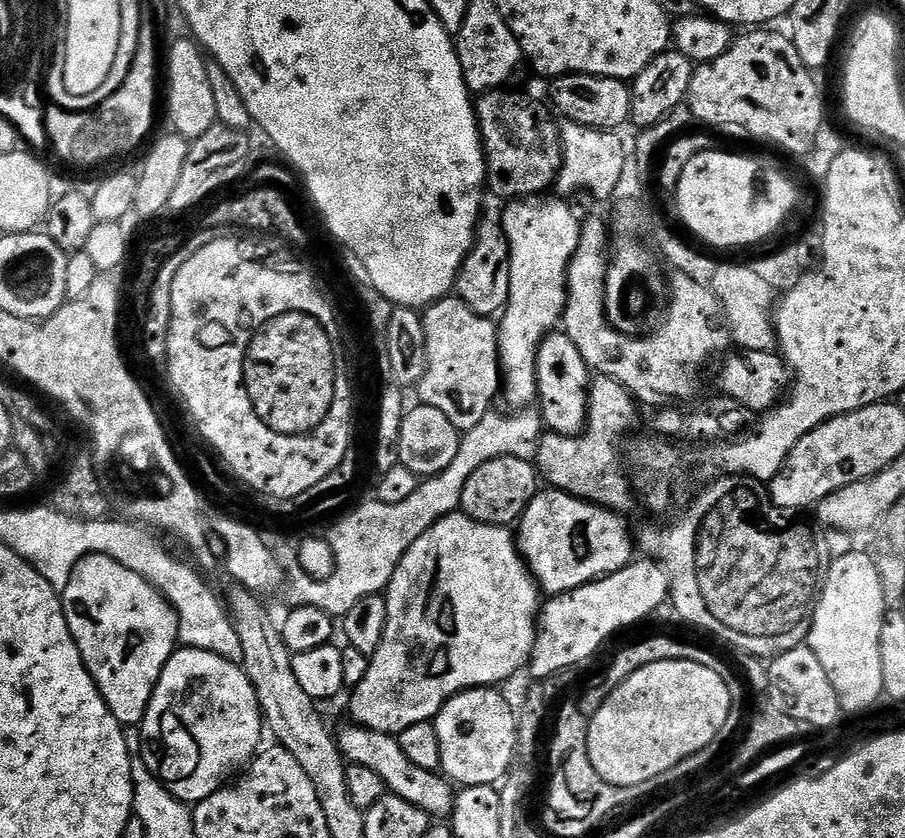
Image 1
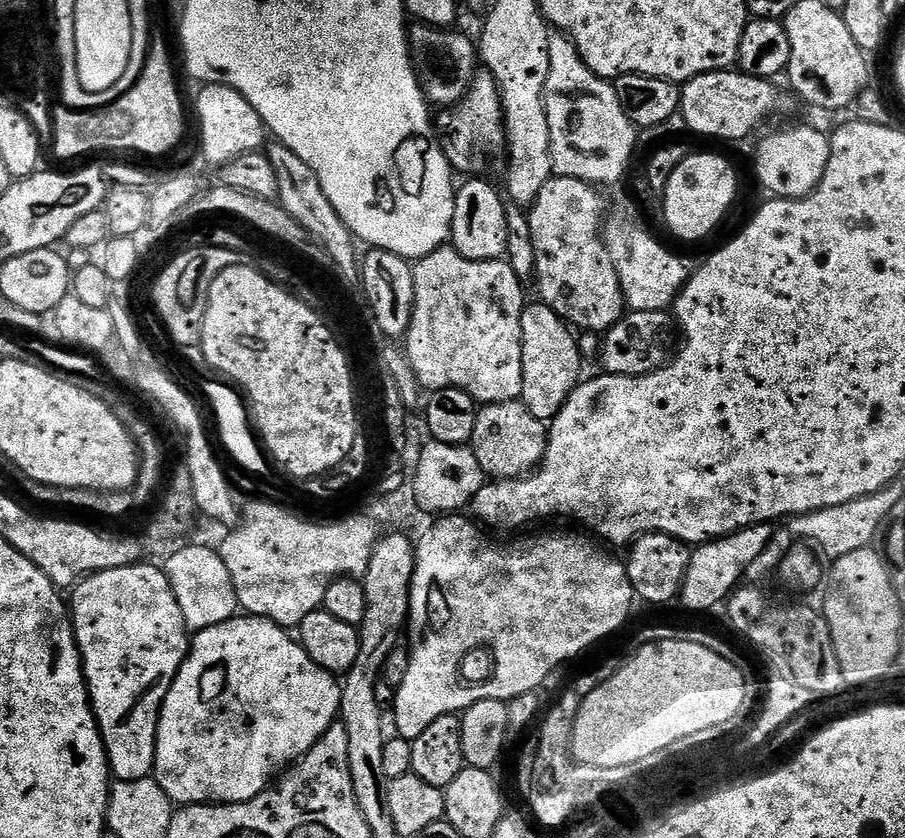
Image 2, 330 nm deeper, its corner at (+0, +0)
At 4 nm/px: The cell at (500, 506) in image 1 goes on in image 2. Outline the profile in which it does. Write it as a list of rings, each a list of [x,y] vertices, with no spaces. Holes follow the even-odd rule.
[[[521,399],[486,404],[477,411],[470,447],[485,477],[493,481],[519,480],[535,472],[543,462],[548,449],[548,430],[549,425],[534,418]]]

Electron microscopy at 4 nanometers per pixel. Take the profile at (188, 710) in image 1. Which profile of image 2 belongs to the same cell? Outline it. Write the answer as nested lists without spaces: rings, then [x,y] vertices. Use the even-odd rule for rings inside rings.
[[[237,614],[231,620],[222,622],[218,626],[210,626],[206,630],[195,633],[191,637],[188,657],[182,662],[170,690],[166,694],[164,704],[160,707],[160,721],[156,731],[156,767],[154,778],[162,786],[164,793],[177,805],[190,804],[241,804],[258,794],[262,794],[269,784],[273,783],[289,766],[296,763],[301,756],[308,753],[311,748],[326,734],[329,726],[337,723],[340,715],[341,681],[335,675],[310,658],[300,644],[299,639],[290,637],[289,629],[263,620],[260,616]]]

